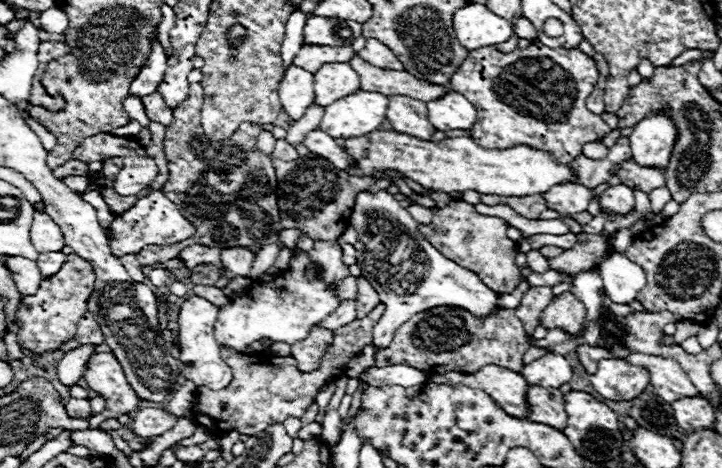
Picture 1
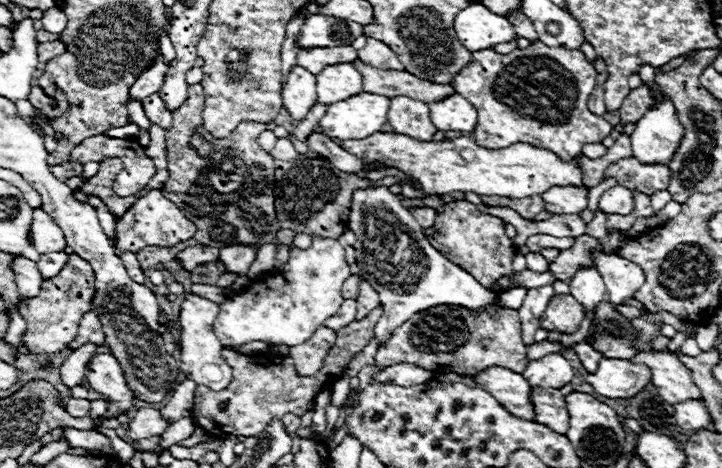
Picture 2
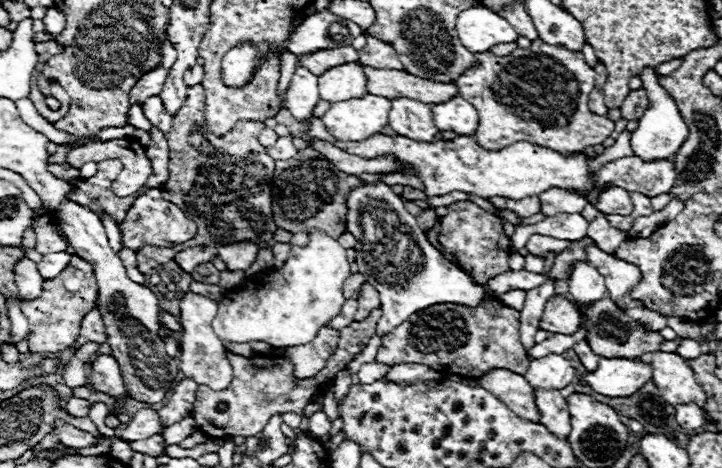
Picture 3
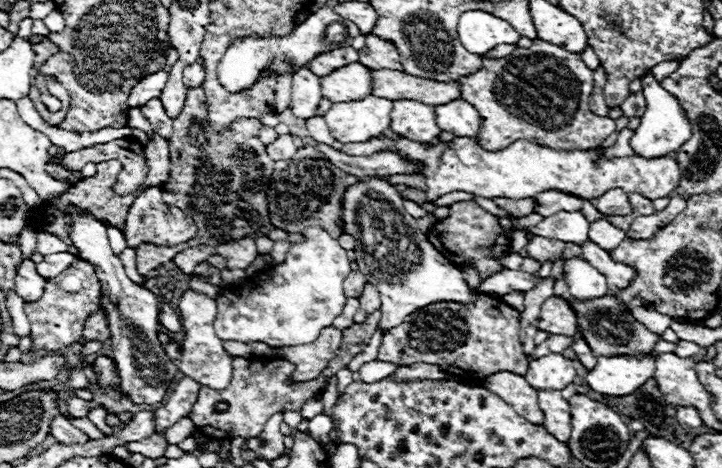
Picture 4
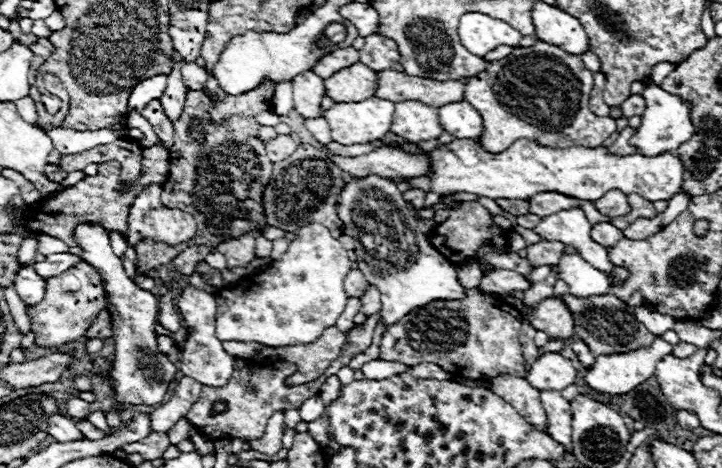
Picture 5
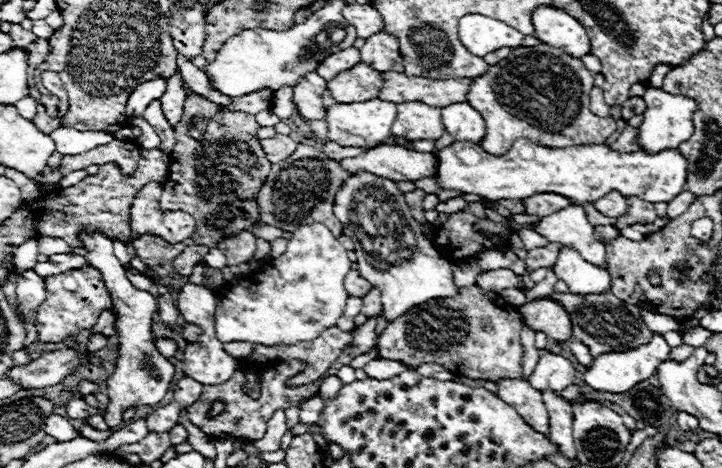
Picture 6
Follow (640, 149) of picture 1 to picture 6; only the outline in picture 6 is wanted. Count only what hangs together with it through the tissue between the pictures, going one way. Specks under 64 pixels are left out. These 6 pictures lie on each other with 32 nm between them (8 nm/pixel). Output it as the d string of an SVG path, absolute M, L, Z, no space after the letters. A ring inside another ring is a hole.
M646 86L646 92L642 98L646 102L646 112L638 128L638 144L644 152L662 152L662 150L678 148L682 142L686 142L694 134L692 114L696 110L696 102L692 98L674 96L652 86Z

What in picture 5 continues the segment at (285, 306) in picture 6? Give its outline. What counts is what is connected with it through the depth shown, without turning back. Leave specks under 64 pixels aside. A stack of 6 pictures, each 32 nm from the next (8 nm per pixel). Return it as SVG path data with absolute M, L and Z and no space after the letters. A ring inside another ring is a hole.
M322 224L304 226L296 234L298 238L290 242L280 262L272 262L243 278L238 286L224 288L218 294L216 336L222 342L260 342L274 348L296 346L316 340L324 328L334 326L348 300L342 282L352 262Z

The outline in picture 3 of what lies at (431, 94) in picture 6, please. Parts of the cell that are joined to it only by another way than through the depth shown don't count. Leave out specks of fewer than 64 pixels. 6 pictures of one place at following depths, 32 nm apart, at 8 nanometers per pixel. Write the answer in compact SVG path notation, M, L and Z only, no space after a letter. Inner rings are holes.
M362 66L362 72L368 76L368 92L370 94L380 94L386 98L396 98L396 96L408 96L412 100L420 100L426 104L438 104L440 100L450 100L452 96L458 94L456 86L442 84L442 82L432 82L424 80L418 76L412 76L404 70L376 70L370 66Z

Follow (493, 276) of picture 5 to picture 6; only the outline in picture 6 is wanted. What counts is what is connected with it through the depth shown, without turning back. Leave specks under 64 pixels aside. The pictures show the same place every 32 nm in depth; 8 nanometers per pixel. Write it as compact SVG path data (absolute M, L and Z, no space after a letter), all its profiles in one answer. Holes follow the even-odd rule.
M506 268L484 270L478 276L478 284L480 284L480 288L496 292L496 294L500 294L502 290L508 290L508 288L520 288L522 286L520 276L514 274L512 270L506 270Z

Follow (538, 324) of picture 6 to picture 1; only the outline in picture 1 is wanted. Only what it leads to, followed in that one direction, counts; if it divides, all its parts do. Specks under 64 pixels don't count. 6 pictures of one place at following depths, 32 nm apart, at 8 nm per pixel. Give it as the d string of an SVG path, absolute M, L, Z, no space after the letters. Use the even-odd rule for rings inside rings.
M564 292L556 296L540 314L540 324L544 328L562 328L566 332L580 332L586 320L584 304L572 294Z

